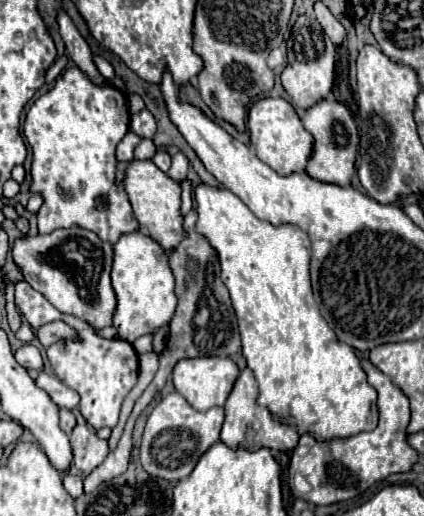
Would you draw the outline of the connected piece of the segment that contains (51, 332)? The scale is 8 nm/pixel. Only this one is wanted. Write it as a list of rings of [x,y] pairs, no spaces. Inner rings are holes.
[[[53,321],[53,323],[47,323],[43,327],[37,329],[37,337],[41,341],[43,347],[49,347],[53,345],[55,341],[65,341],[65,339],[79,339],[79,335],[75,333],[75,329],[71,329],[67,323],[63,321]]]

